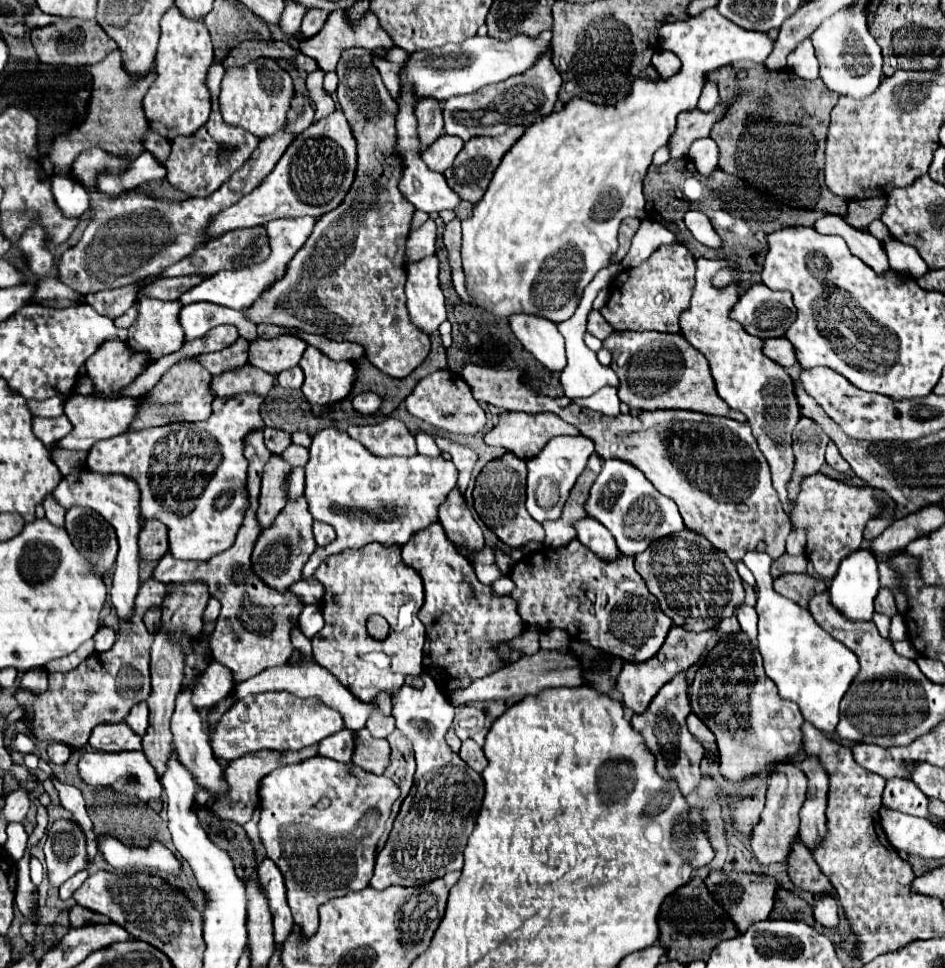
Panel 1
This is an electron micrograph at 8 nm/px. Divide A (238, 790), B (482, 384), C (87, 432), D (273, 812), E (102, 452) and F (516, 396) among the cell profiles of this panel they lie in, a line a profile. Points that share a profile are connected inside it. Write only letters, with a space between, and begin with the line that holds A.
A
B F
C
D
E

